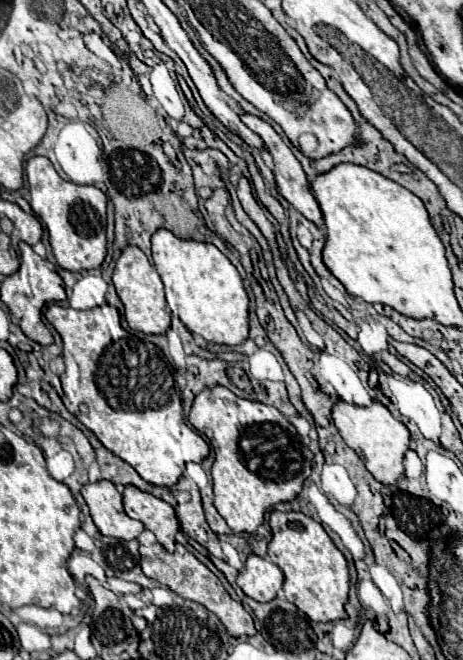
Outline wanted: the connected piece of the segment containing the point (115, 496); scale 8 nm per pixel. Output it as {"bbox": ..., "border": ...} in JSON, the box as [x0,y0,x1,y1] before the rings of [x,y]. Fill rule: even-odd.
{"bbox":[82,480,144,540],"border":[[[98,480],[82,486],[82,496],[90,508],[96,528],[104,536],[132,540],[144,530],[144,524],[132,520],[122,508],[122,496],[110,480]]]}

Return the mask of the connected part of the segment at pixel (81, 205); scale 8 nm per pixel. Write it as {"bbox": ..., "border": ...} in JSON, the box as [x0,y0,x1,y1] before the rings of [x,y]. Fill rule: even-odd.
{"bbox":[25,156,106,272],"border":[[[44,156],[28,158],[25,171],[30,182],[30,206],[48,226],[56,262],[72,272],[100,268],[106,258],[106,196],[96,186],[78,186],[60,178]]]}

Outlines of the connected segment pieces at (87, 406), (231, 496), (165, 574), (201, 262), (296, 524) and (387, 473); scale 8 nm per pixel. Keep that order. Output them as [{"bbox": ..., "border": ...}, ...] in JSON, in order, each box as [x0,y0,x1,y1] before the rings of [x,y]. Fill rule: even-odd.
[{"bbox":[46,304,210,486],"border":[[[52,304],[46,310],[46,320],[58,330],[64,342],[64,364],[66,370],[60,376],[64,388],[64,406],[90,430],[96,438],[118,458],[128,462],[140,478],[156,486],[174,486],[184,472],[188,462],[202,462],[210,454],[210,446],[204,438],[194,432],[188,424],[184,424],[180,390],[176,386],[174,364],[166,358],[166,354],[152,344],[146,334],[136,338],[130,336],[121,326],[118,310],[110,305],[102,305],[92,310],[79,311],[66,306]]]},{"bbox":[188,386,310,534],"border":[[[212,386],[204,388],[194,398],[188,420],[200,434],[206,434],[214,448],[214,506],[234,532],[256,534],[256,528],[264,522],[266,510],[270,510],[278,502],[292,502],[300,494],[304,480],[310,476],[310,460],[302,456],[302,442],[296,428],[286,420],[284,414],[280,414],[278,408],[238,398],[224,386]]]},{"bbox":[140,542,256,638],"border":[[[158,542],[152,544],[152,546],[140,546],[140,566],[142,566],[142,570],[148,578],[158,580],[160,584],[168,586],[178,596],[182,596],[186,600],[194,600],[194,602],[206,606],[210,612],[214,612],[222,620],[222,624],[226,626],[230,636],[238,638],[238,636],[254,636],[256,634],[254,620],[244,610],[244,606],[236,600],[232,600],[230,594],[224,590],[222,582],[202,562],[198,562],[190,552],[186,552],[184,556],[180,556],[178,552],[168,554],[164,550],[164,546],[158,544]]]},{"bbox":[152,230,248,346],"border":[[[168,230],[152,236],[154,266],[166,288],[170,310],[192,332],[212,344],[238,346],[248,338],[248,294],[232,262],[210,242],[180,240]]]},{"bbox":[268,512,350,622],"border":[[[302,512],[270,514],[272,540],[268,544],[268,558],[284,572],[284,594],[314,622],[332,622],[348,618],[344,606],[348,602],[350,572],[344,554],[334,546],[322,524]]]},{"bbox":[332,400,412,486],"border":[[[340,400],[332,408],[332,420],[346,444],[358,452],[358,456],[364,460],[366,468],[378,482],[392,486],[398,482],[398,478],[404,476],[404,454],[410,450],[412,436],[408,428],[400,420],[396,420],[384,404],[372,402],[372,406],[360,408]]]}]

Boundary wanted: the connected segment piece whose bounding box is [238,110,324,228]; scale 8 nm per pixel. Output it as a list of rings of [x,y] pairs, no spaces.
[[[240,110],[238,116],[240,116],[240,120],[242,120],[252,132],[256,132],[256,134],[264,140],[264,146],[266,146],[266,150],[270,152],[270,156],[272,156],[272,160],[274,160],[272,172],[274,172],[274,178],[276,178],[276,188],[278,188],[278,192],[280,192],[298,212],[302,212],[308,220],[312,220],[318,228],[322,228],[324,222],[322,222],[320,206],[318,206],[318,202],[316,202],[316,198],[314,198],[314,194],[312,194],[312,190],[310,190],[310,182],[308,182],[308,178],[306,178],[306,174],[304,174],[300,162],[298,162],[296,156],[292,154],[292,150],[284,144],[284,140],[280,138],[280,134],[278,134],[268,122],[264,122],[262,118],[258,118],[258,116],[254,116],[254,114],[248,114],[248,112],[244,112],[244,110]]]

